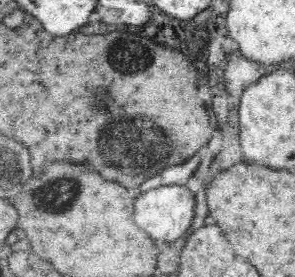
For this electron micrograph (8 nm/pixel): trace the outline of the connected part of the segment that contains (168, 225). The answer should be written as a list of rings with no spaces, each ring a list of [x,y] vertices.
[[[164,185],[139,192],[134,203],[133,219],[135,223],[144,229],[151,239],[163,239],[163,241],[179,241],[183,235],[187,235],[189,227],[195,219],[195,195],[188,188],[181,185]]]

